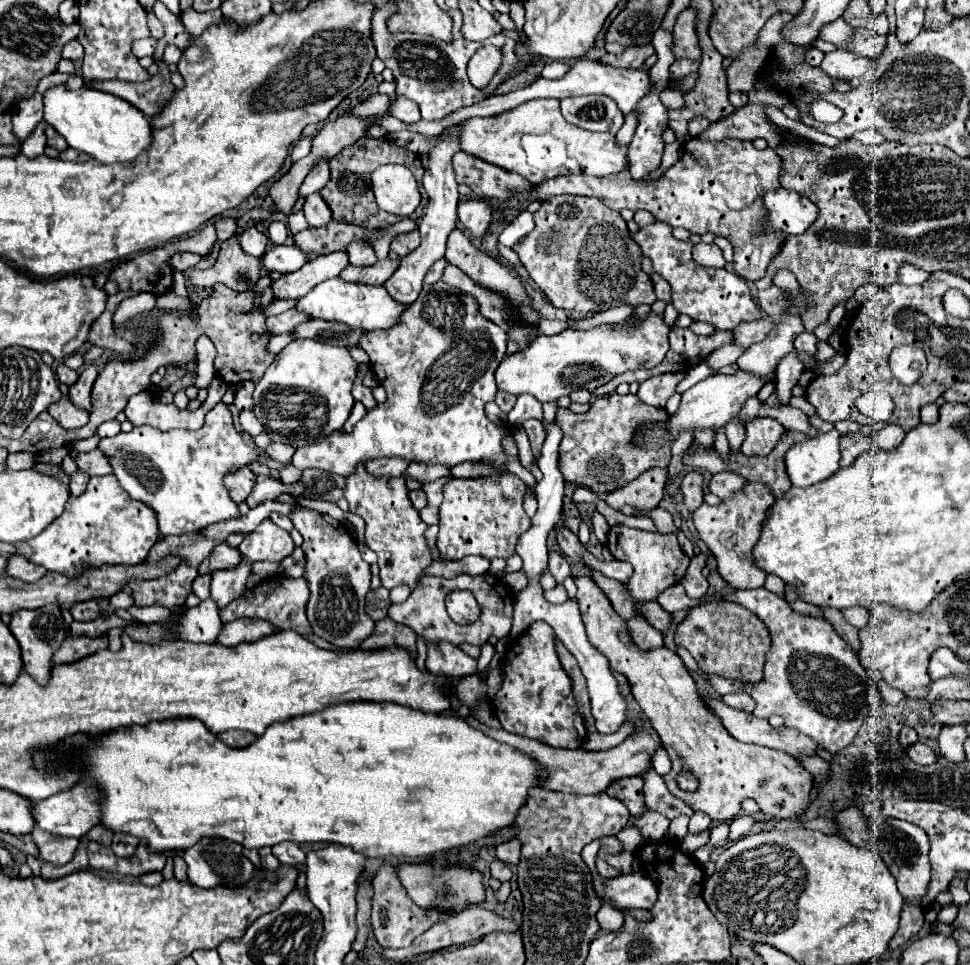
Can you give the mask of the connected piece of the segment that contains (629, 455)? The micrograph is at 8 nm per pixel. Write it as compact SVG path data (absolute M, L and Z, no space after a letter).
M610 393L592 401L592 407L586 415L576 415L570 409L556 411L556 425L562 429L560 441L560 459L558 469L564 475L564 481L574 485L586 485L598 497L612 493L614 489L624 487L628 481L636 479L640 473L652 467L666 467L670 461L668 449L636 449L632 445L632 433L636 425L658 421L668 417L660 407L650 407L638 399L638 395L618 395Z

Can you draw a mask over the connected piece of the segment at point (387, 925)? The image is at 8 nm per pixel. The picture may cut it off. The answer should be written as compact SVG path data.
M384 861L372 881L374 887L374 895L372 895L372 931L376 941L380 943L380 947L388 947L388 949L398 949L398 947L410 947L412 941L424 933L428 927L432 927L434 923L440 921L442 911L440 909L422 909L418 907L406 893L404 885L400 885L398 879L398 869L394 863Z

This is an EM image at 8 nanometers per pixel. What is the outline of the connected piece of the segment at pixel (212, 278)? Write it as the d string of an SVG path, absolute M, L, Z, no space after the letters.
M238 235L220 243L216 263L206 271L194 271L188 281L198 287L212 287L222 283L234 291L246 291L260 279L260 259L246 255L238 243Z

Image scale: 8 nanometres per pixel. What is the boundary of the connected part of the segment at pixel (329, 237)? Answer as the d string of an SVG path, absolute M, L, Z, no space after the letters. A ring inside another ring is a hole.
M332 219L322 227L308 227L296 235L292 235L294 245L306 255L328 255L332 251L346 251L346 247L354 241L366 241L366 233L380 233L380 229L366 229L354 223Z

